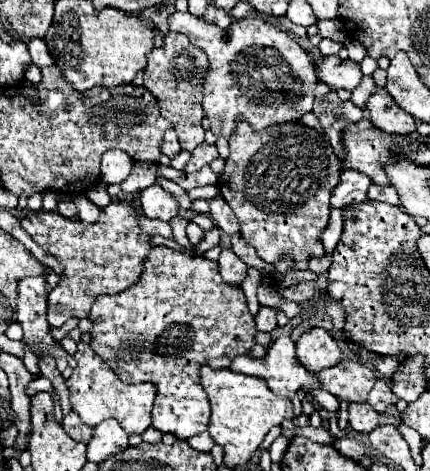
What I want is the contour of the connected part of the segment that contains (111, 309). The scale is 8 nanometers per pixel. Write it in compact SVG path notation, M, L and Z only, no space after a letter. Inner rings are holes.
M155 247L151 249L151 255L147 257L147 263L143 263L143 275L139 279L139 283L131 285L127 291L121 291L119 295L101 295L95 299L91 311L89 311L89 319L93 321L91 327L91 347L93 351L115 371L115 375L125 381L125 383L153 383L157 387L157 395L155 395L155 403L153 403L153 411L151 411L151 425L155 429L159 429L161 433L173 433L177 439L189 439L201 431L207 431L207 419L209 419L209 407L207 407L207 395L201 389L199 383L199 369L203 365L211 365L213 369L225 369L231 365L231 359L235 359L237 355L247 355L251 351L251 347L255 345L255 319L247 309L247 299L245 293L239 287L229 287L217 269L215 261L209 261L205 257L199 255L185 255L179 251L173 251L169 247Z

